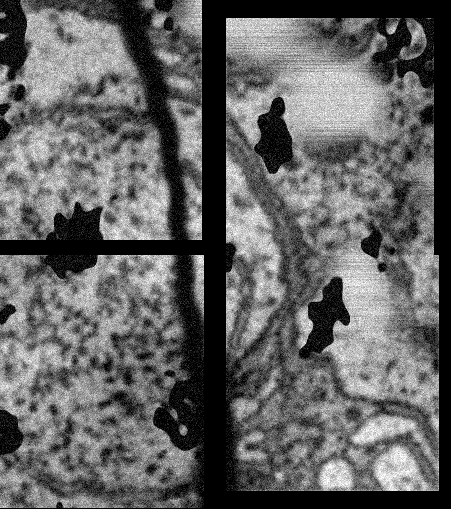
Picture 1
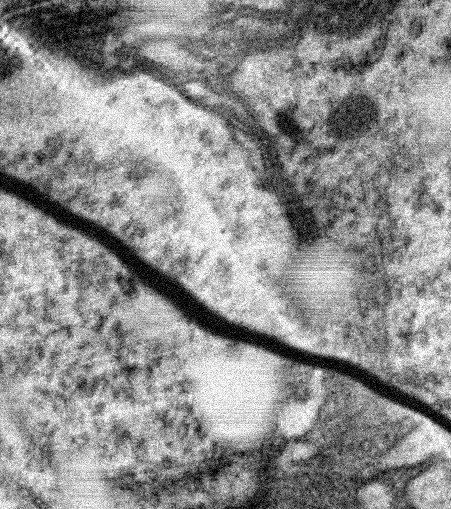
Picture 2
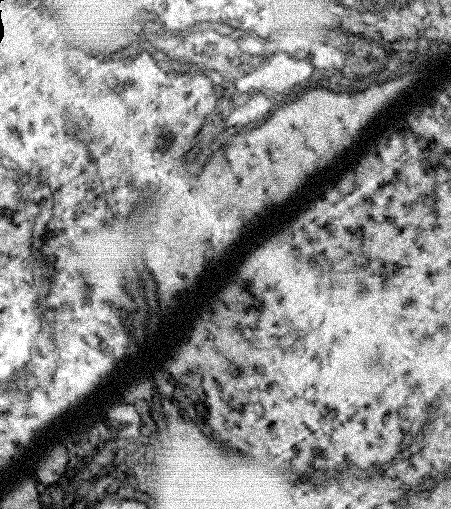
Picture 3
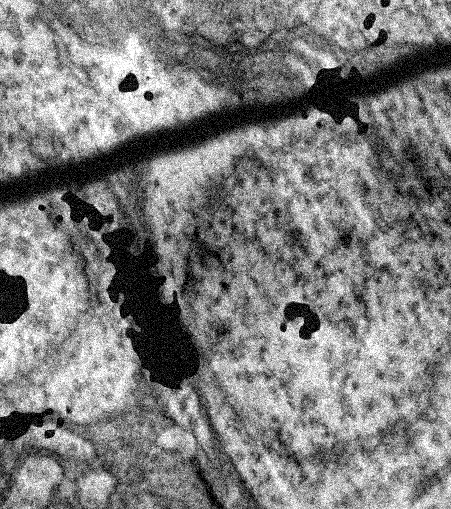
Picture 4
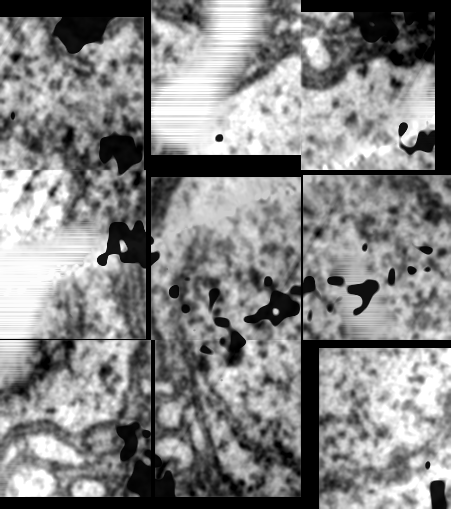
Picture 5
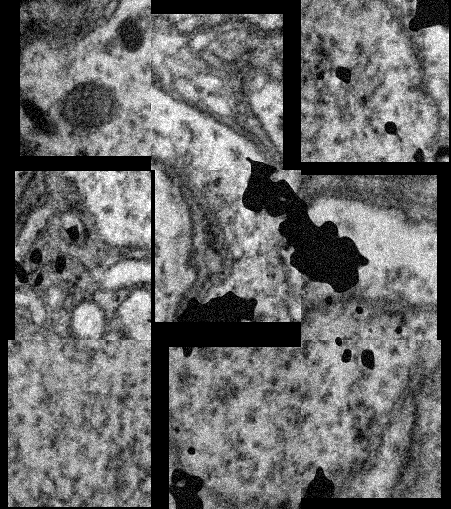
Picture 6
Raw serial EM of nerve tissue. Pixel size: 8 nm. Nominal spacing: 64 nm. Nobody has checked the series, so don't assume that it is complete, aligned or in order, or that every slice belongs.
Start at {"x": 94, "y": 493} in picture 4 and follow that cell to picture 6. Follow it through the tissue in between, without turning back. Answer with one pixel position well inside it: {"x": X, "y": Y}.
{"x": 89, "y": 321}

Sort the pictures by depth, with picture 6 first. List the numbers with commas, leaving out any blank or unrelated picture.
6, 1, 3, 2, 5, 4

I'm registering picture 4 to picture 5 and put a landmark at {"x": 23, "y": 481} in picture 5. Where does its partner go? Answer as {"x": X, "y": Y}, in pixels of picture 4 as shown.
{"x": 28, "y": 472}

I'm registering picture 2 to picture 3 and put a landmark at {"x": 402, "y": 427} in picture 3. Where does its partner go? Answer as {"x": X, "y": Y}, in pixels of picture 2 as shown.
{"x": 48, "y": 441}

